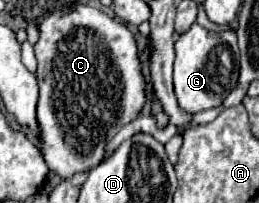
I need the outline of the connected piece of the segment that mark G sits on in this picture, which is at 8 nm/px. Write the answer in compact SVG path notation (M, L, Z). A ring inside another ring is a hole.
M197 22L191 24L187 32L183 32L175 42L175 72L173 72L173 84L175 84L175 96L179 100L179 108L187 110L191 114L209 110L213 106L219 106L223 98L235 88L237 76L239 76L239 48L237 48L237 34L235 30L223 30L217 36L211 36L203 26ZM231 50L233 68L225 70L219 52ZM223 68L223 70L217 70Z

